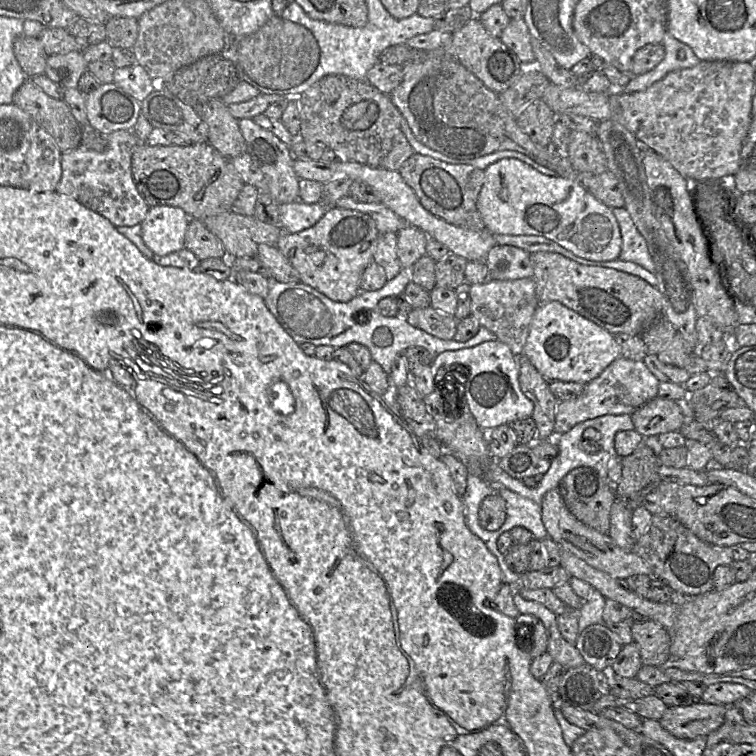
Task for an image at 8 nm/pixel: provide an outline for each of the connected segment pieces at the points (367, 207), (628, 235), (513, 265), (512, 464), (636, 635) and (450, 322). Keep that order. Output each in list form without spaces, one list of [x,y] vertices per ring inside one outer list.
[[[350,196],[339,199],[335,205],[337,208],[356,210],[370,215],[376,222],[379,233],[397,233],[407,223],[397,216],[390,208],[383,203],[364,203],[351,198]]]
[[[622,207],[613,208],[612,212],[618,222],[622,238],[622,248],[618,259],[639,264],[655,275],[656,268],[646,241],[638,231],[628,211]]]
[[[495,245],[484,263],[490,280],[515,280],[533,276],[531,253],[511,245]]]
[[[517,445],[508,455],[498,460],[497,464],[509,476],[521,480],[525,477],[544,475],[551,461],[536,456],[532,445]]]
[[[653,620],[631,624],[633,643],[639,649],[643,665],[661,666],[670,657],[669,632]]]
[[[431,306],[413,309],[407,315],[407,321],[413,327],[443,340],[453,339],[459,322],[454,315],[442,313]]]

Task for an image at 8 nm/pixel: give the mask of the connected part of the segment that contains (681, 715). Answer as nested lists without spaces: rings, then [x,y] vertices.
[[[696,701],[689,706],[670,706],[659,719],[661,726],[680,739],[706,737],[725,721],[726,706]]]

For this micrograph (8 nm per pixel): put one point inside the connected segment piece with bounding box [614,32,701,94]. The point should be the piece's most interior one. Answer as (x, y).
(677, 55)

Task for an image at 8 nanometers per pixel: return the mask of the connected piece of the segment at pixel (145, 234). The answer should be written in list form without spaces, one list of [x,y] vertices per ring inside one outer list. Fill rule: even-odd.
[[[150,207],[145,219],[140,223],[143,240],[151,251],[159,256],[179,251],[185,248],[185,235],[190,220],[179,207]]]

